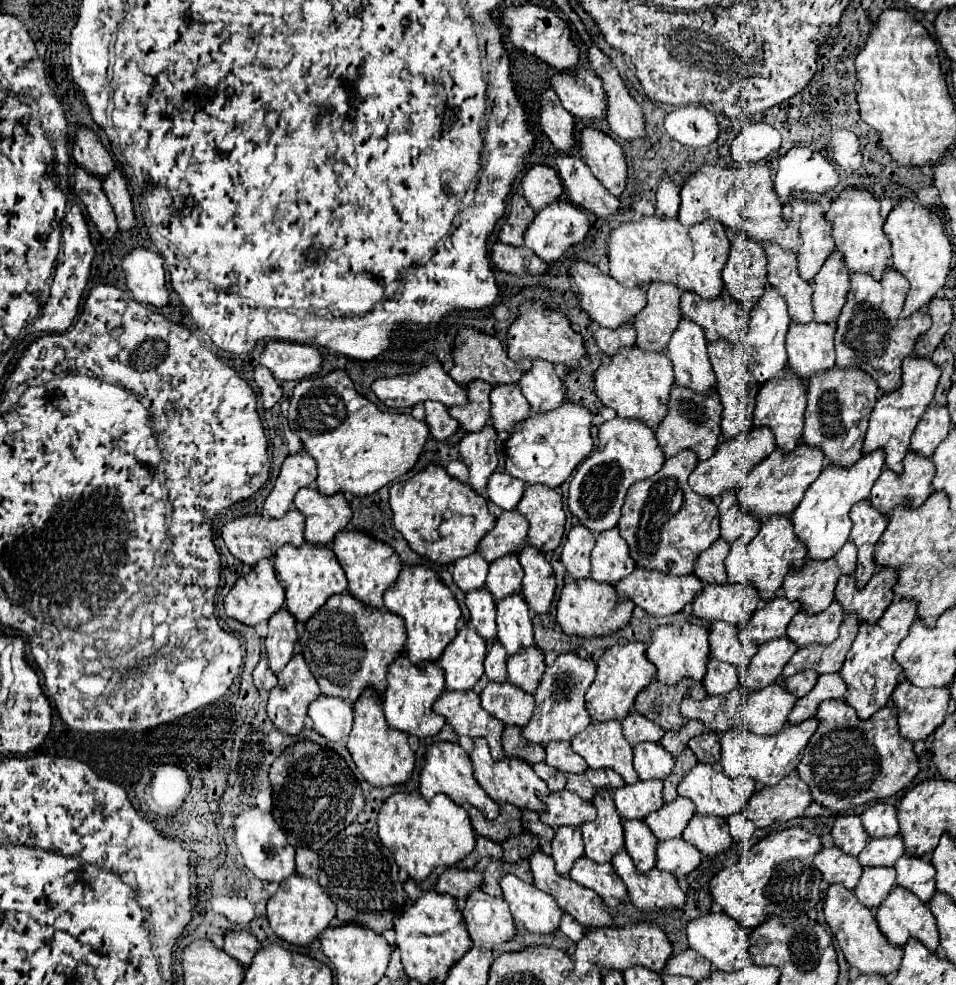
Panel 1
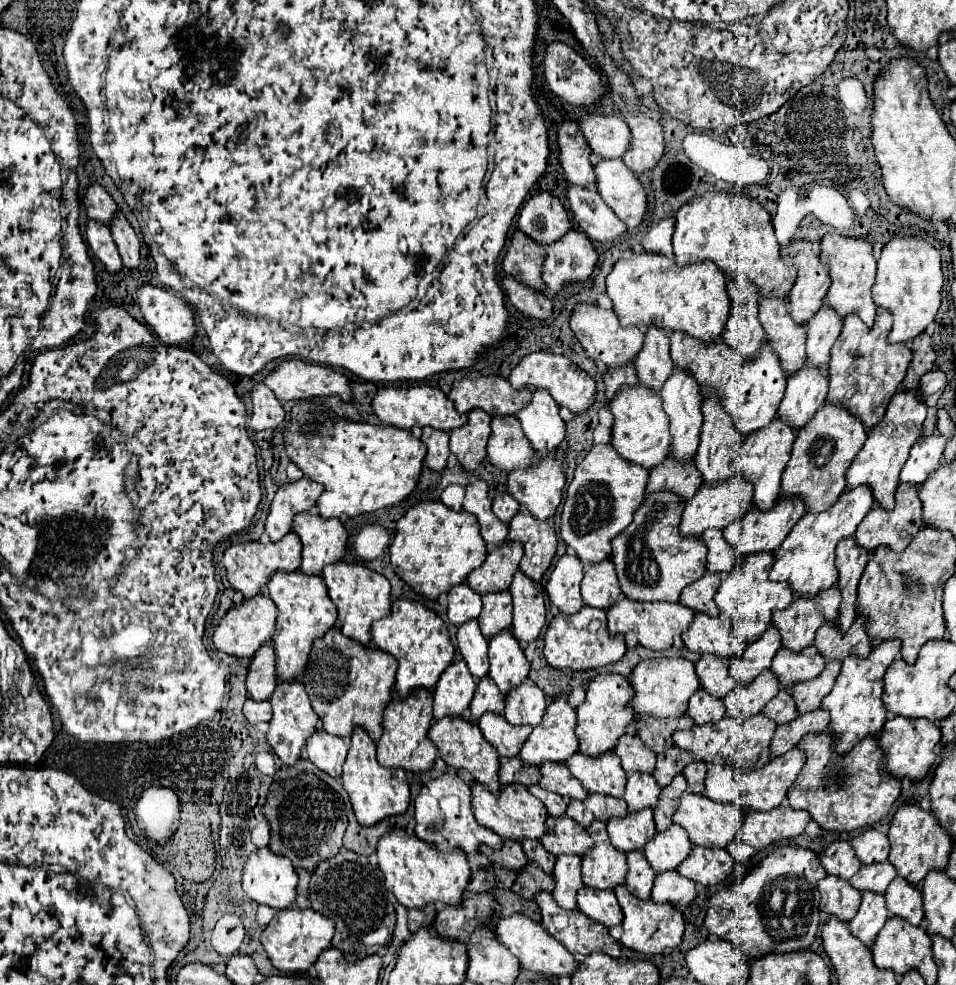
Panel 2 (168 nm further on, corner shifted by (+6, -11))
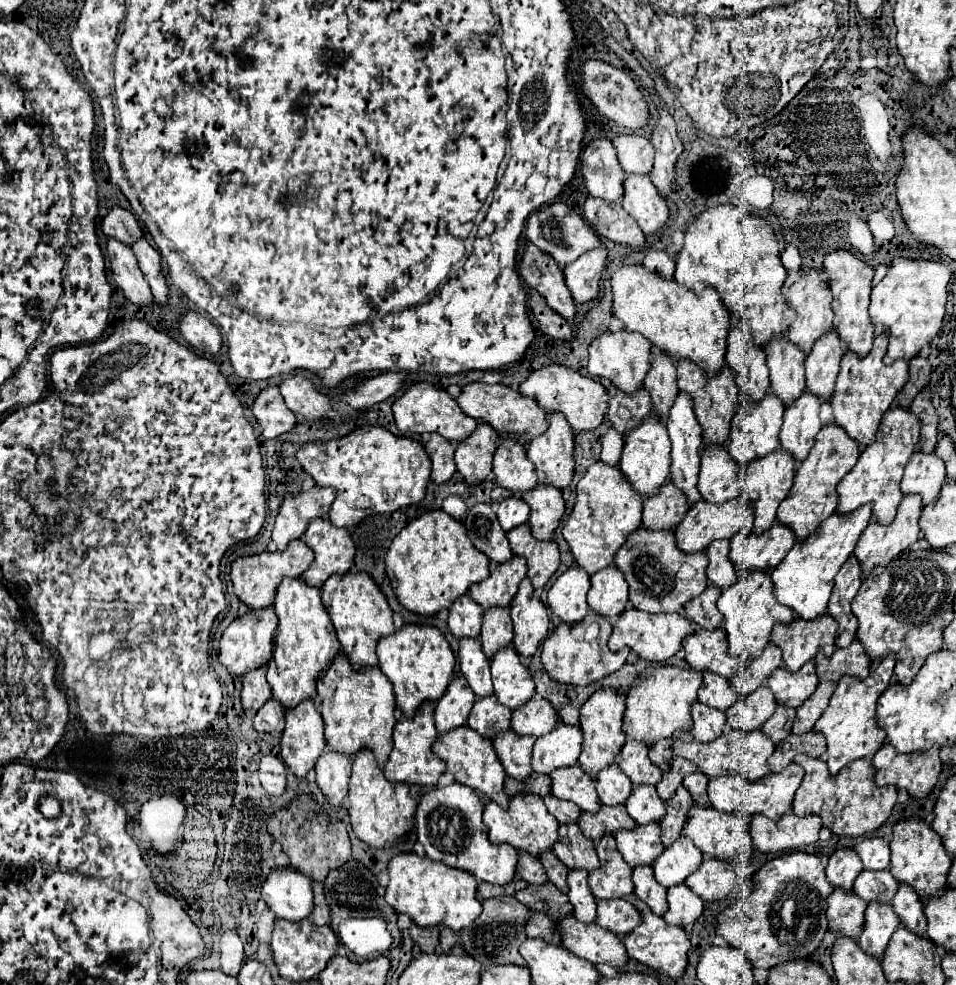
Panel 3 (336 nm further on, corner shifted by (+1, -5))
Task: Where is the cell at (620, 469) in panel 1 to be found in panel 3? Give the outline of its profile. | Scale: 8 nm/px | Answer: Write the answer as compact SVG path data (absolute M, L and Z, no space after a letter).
M603 461L591 465L577 485L577 503L563 527L563 537L569 543L575 563L589 575L613 565L617 549L621 549L627 537L641 525L641 511L641 495L637 495L637 491L625 483L625 477L617 467Z

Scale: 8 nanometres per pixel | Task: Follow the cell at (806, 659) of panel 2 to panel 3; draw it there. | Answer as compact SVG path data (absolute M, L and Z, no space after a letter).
M805 663L797 673L787 673L783 667L775 669L773 675L767 679L769 689L775 695L775 701L785 707L801 707L803 701L807 701L813 691L817 689L817 673L815 663Z

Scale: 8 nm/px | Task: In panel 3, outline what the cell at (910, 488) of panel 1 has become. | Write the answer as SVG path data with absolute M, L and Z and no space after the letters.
M905 495L903 501L897 507L897 517L889 527L879 527L875 521L869 523L869 527L863 531L857 547L855 547L855 557L857 561L863 565L863 577L867 573L871 573L873 567L877 565L889 565L889 561L899 555L903 549L907 549L909 545L913 545L919 537L921 537L921 529L919 529L919 515L921 515L921 497L917 495Z

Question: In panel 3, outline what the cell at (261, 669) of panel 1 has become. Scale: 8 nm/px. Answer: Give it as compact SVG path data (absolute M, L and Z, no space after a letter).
M269 699L263 709L259 709L253 717L253 727L261 733L281 733L285 725L285 711L281 703L275 699Z

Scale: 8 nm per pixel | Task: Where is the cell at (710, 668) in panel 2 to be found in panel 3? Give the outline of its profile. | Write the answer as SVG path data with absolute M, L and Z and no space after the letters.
M715 673L703 675L703 685L699 687L699 693L697 693L699 703L725 711L733 705L735 699L737 699L737 693L731 687L731 681L727 681L725 677L719 677Z

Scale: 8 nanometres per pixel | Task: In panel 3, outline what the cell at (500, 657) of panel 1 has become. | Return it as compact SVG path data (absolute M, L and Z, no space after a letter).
M485 697L485 699L477 699L467 725L471 729L475 729L477 733L481 733L487 739L495 739L497 733L505 733L511 731L511 713L505 705L499 705L497 697Z

